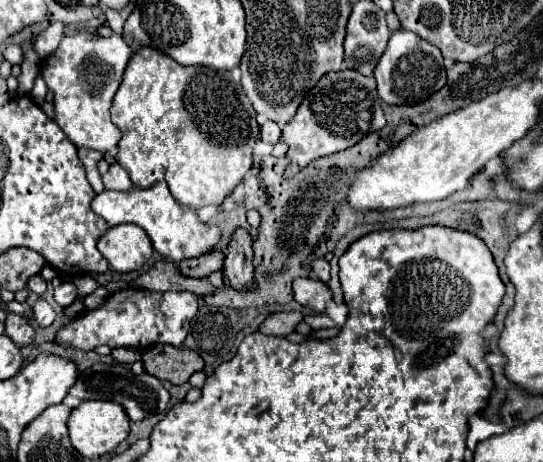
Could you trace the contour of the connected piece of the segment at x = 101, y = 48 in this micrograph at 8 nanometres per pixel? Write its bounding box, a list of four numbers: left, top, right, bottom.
[41,32,133,152]

